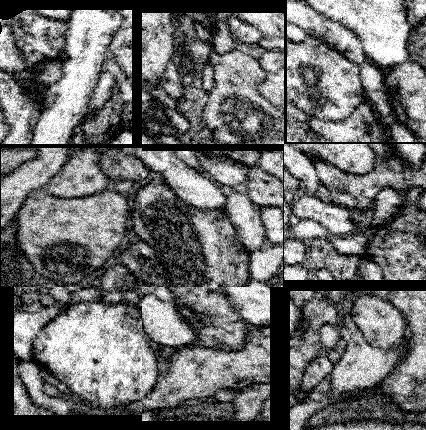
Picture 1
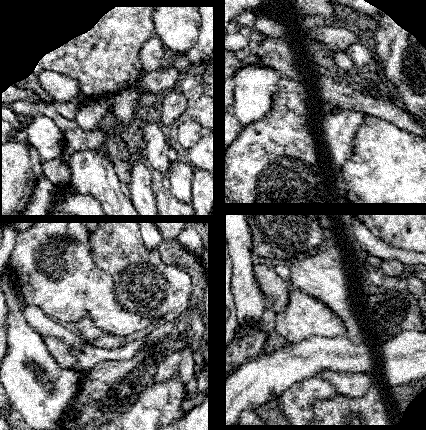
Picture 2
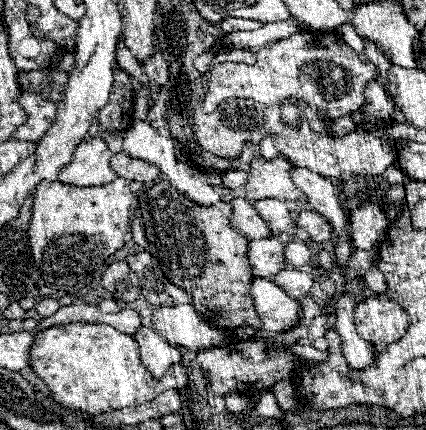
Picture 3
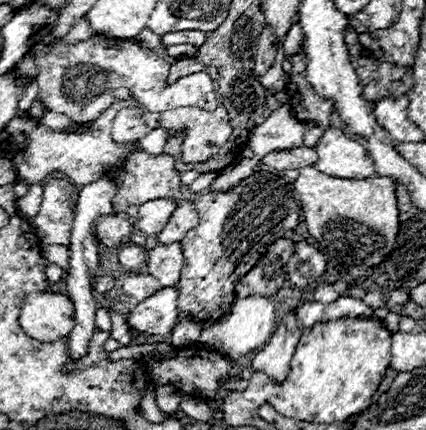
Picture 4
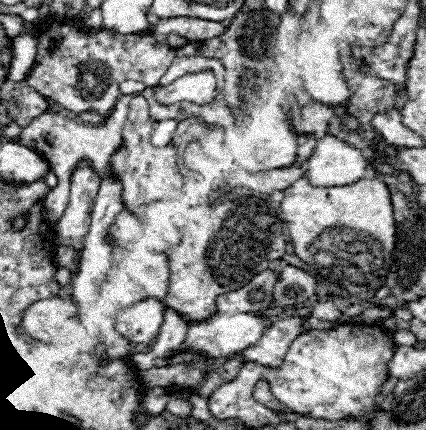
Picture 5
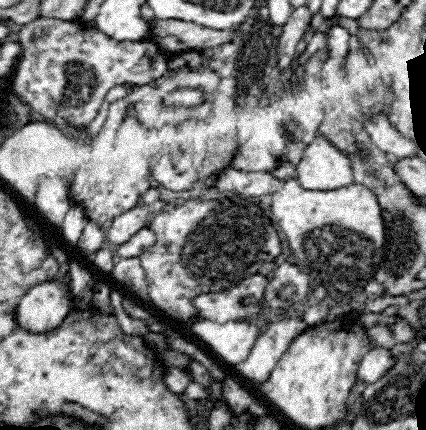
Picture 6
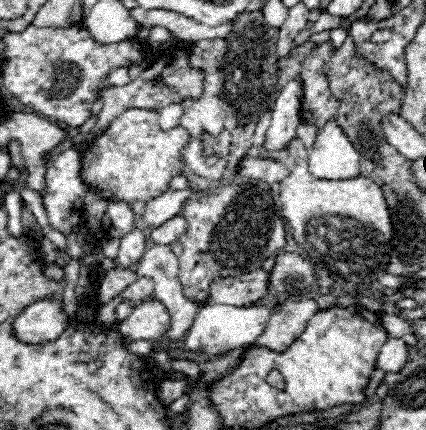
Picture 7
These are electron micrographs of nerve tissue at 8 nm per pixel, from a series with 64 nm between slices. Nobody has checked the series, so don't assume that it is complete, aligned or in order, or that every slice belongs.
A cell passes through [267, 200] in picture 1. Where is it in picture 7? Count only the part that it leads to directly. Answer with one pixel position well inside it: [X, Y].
[135, 157]

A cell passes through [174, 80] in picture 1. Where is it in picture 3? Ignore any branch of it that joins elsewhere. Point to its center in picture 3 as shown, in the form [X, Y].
[156, 67]

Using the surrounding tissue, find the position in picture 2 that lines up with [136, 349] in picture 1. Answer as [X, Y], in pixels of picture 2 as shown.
[364, 163]

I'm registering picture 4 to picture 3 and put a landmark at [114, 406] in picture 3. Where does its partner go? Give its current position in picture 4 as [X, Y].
[313, 420]

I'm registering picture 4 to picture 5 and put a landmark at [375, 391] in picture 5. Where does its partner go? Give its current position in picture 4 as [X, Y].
[373, 386]

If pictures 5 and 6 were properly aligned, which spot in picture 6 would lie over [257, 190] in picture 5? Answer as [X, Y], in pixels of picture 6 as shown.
[245, 192]

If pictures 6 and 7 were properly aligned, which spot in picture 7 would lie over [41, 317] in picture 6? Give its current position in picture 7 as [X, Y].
[40, 330]

